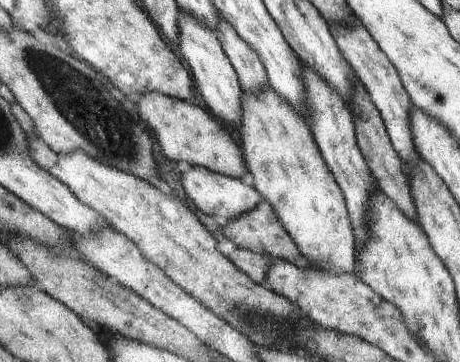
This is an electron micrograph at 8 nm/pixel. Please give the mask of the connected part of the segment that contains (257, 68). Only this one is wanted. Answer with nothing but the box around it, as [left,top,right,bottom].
[216,16,268,93]

